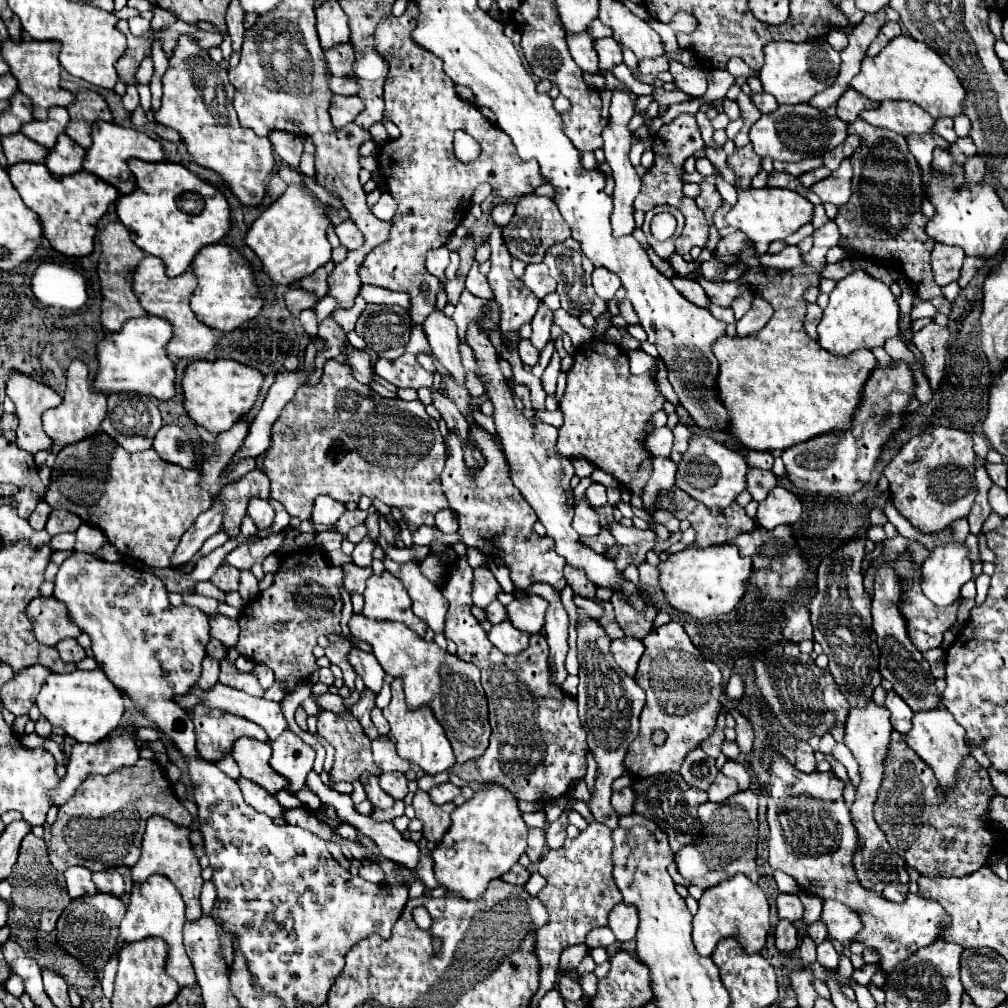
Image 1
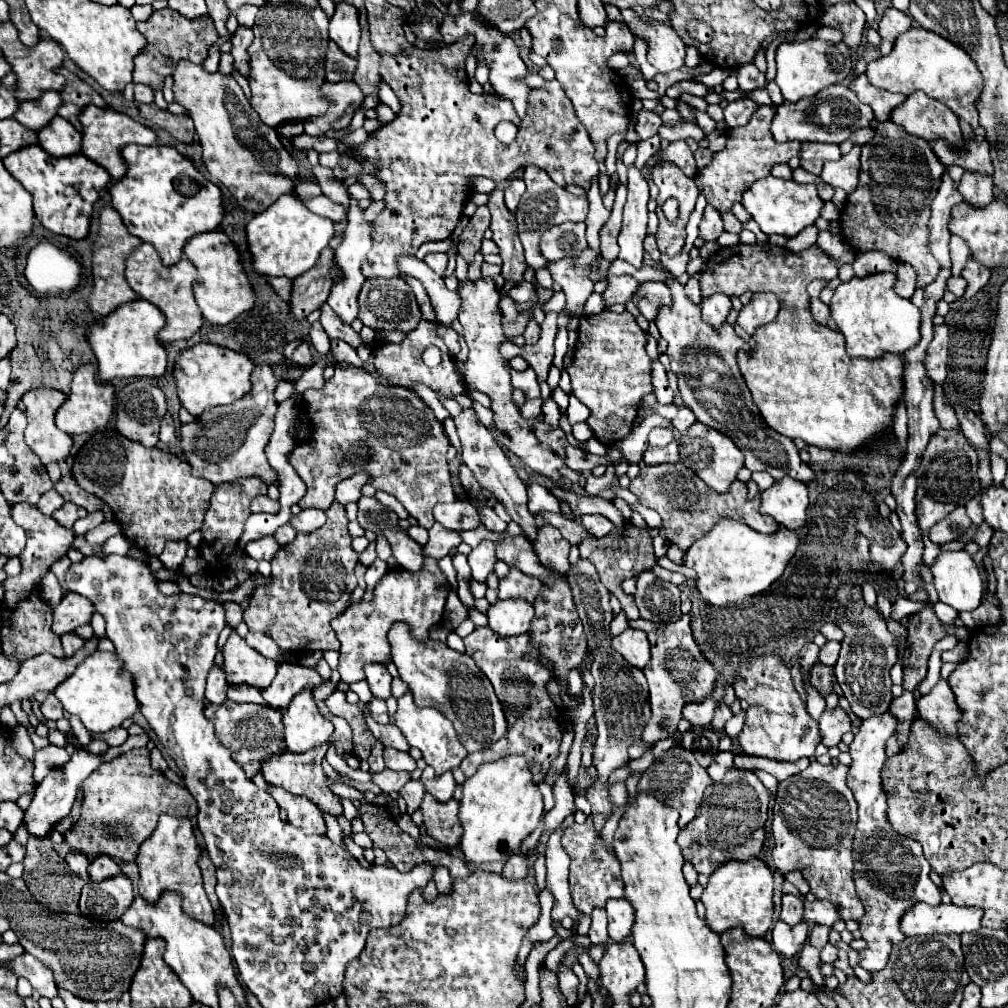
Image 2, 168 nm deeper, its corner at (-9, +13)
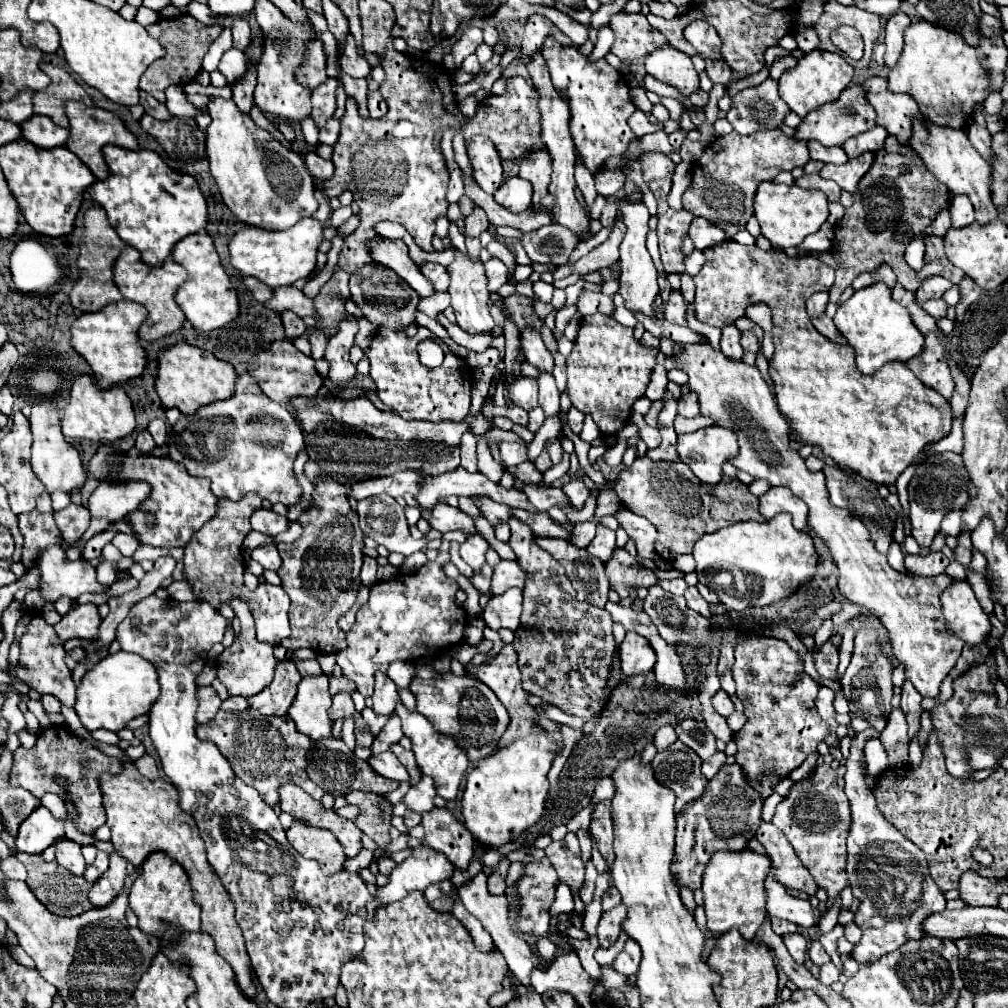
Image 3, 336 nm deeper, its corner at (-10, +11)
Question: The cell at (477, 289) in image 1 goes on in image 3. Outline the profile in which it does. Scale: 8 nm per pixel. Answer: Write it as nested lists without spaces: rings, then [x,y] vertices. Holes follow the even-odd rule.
[[[491,257],[485,263],[485,269],[487,269],[487,279],[489,279],[489,291],[491,293],[495,293],[501,285],[507,283],[507,267],[499,259]]]

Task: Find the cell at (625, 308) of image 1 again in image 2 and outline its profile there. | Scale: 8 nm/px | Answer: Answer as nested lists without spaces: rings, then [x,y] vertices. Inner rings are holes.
[[[646,281],[640,285],[638,293],[634,293],[634,303],[640,309],[640,313],[652,321],[662,305],[670,303],[670,291],[660,281]]]

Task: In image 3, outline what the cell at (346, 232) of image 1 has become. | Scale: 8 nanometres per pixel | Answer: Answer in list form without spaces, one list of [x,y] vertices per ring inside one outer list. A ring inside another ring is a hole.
[[[211,97],[207,109],[213,119],[207,131],[207,157],[211,173],[223,203],[241,223],[267,231],[283,231],[317,211],[313,179],[297,153],[285,149],[271,137],[271,133],[259,129],[249,115],[243,115],[235,107],[231,99]]]

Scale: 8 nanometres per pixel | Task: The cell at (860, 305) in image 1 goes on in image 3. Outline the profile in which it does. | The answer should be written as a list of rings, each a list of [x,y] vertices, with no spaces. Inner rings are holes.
[[[875,283],[867,289],[859,289],[853,297],[839,305],[835,325],[847,343],[855,349],[857,367],[863,375],[873,375],[879,367],[891,361],[909,361],[925,347],[925,337],[913,325],[909,311],[893,301],[891,289],[885,283]]]

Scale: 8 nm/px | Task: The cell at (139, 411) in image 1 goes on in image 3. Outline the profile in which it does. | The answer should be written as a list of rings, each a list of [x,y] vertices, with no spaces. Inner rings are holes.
[[[141,431],[135,439],[135,449],[141,451],[141,453],[151,453],[155,449],[155,441],[153,437],[147,433],[147,431]]]

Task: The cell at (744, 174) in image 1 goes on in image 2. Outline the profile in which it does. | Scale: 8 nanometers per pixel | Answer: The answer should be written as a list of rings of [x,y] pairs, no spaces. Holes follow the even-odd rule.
[[[760,105],[746,127],[728,129],[728,145],[724,151],[716,153],[712,163],[704,167],[702,175],[698,177],[698,189],[706,195],[706,201],[716,207],[724,221],[724,231],[728,233],[742,233],[742,223],[732,215],[732,203],[742,199],[742,193],[758,179],[770,175],[772,165],[788,163],[790,157],[800,153],[800,143],[776,143],[770,133],[770,121],[774,119],[774,107]]]

